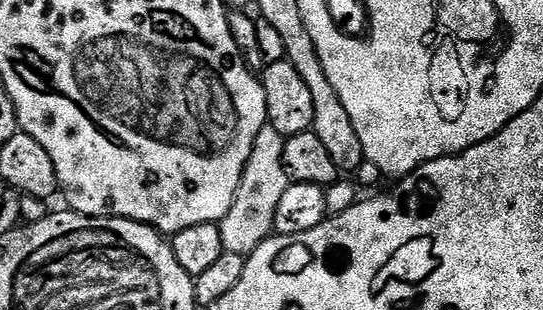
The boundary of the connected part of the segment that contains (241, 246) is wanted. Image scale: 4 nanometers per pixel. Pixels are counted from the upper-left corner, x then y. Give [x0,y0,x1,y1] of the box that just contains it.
[219,131,290,255]

